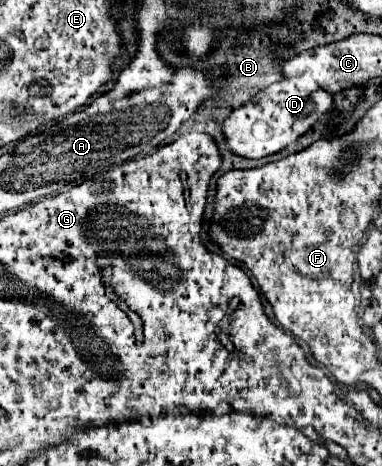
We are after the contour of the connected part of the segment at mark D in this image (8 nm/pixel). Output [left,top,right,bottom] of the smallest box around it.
[223,78,333,158]

